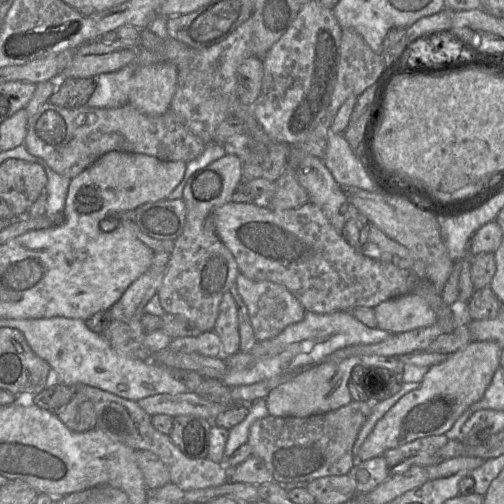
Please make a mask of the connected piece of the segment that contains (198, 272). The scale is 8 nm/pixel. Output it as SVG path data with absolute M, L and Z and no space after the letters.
M225 154L189 178L182 196L187 210L186 223L183 232L175 240L162 284L157 292L160 304L166 313L184 316L202 332L214 330L223 295L236 283L240 273L233 254L217 235L213 216L218 208L232 201L235 188L243 181L242 165L241 159L237 156Z

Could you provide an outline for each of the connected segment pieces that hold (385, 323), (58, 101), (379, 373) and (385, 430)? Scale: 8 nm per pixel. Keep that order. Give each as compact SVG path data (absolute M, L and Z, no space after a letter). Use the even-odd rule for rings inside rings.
M415 293L386 300L373 309L377 328L391 334L428 327L437 322L434 310Z
M94 77L59 78L49 103L62 108L76 108L87 104L96 89Z
M357 365L351 373L351 381L360 386L372 402L388 398L388 390L397 383L397 378L396 374L384 367Z
M473 340L441 363L431 366L419 387L405 394L376 423L356 453L356 461L381 456L387 450L419 438L445 434L465 410L483 397L500 367L501 353L502 348L494 341Z

